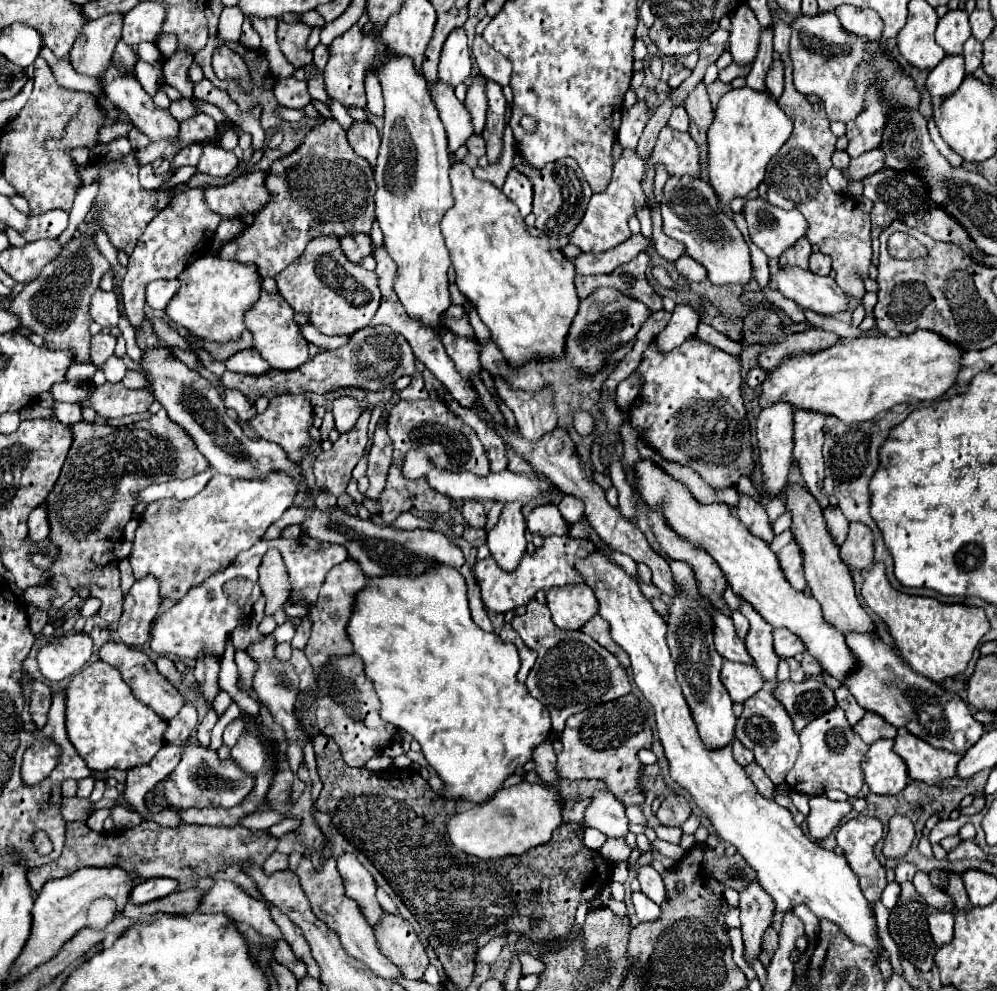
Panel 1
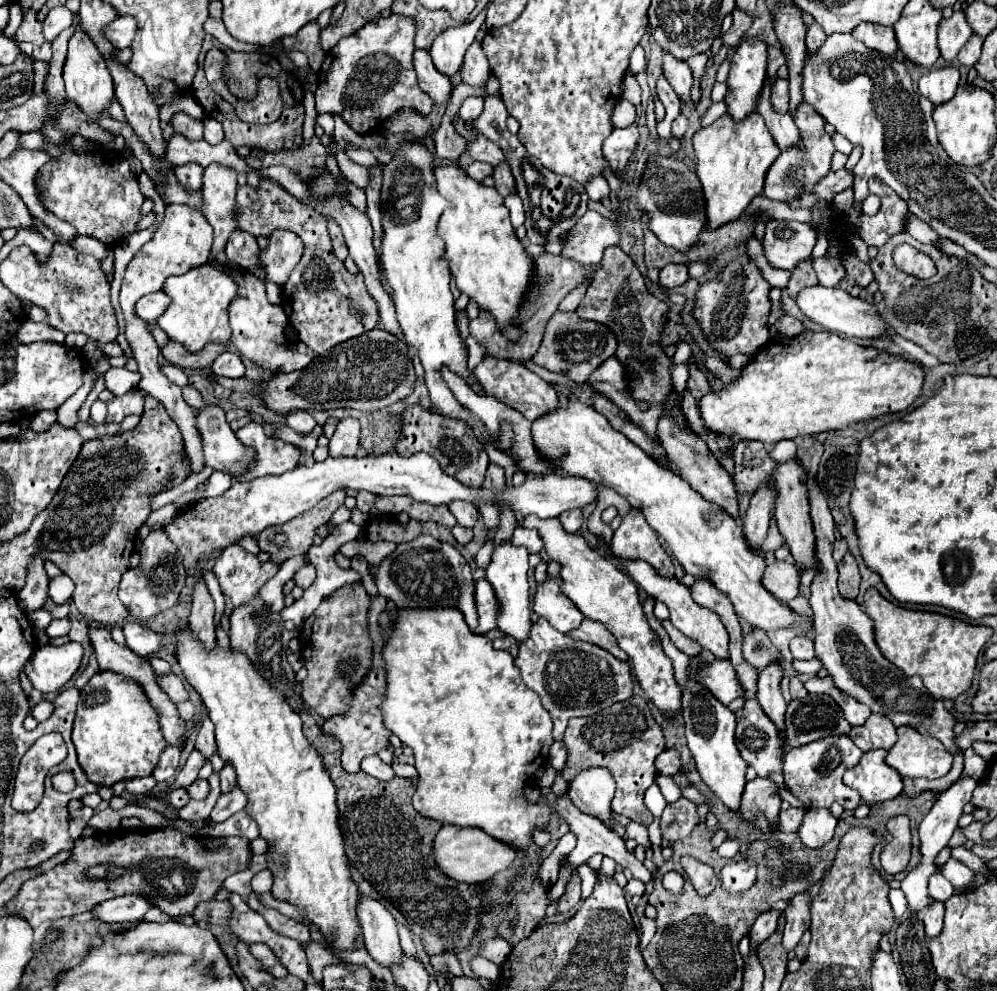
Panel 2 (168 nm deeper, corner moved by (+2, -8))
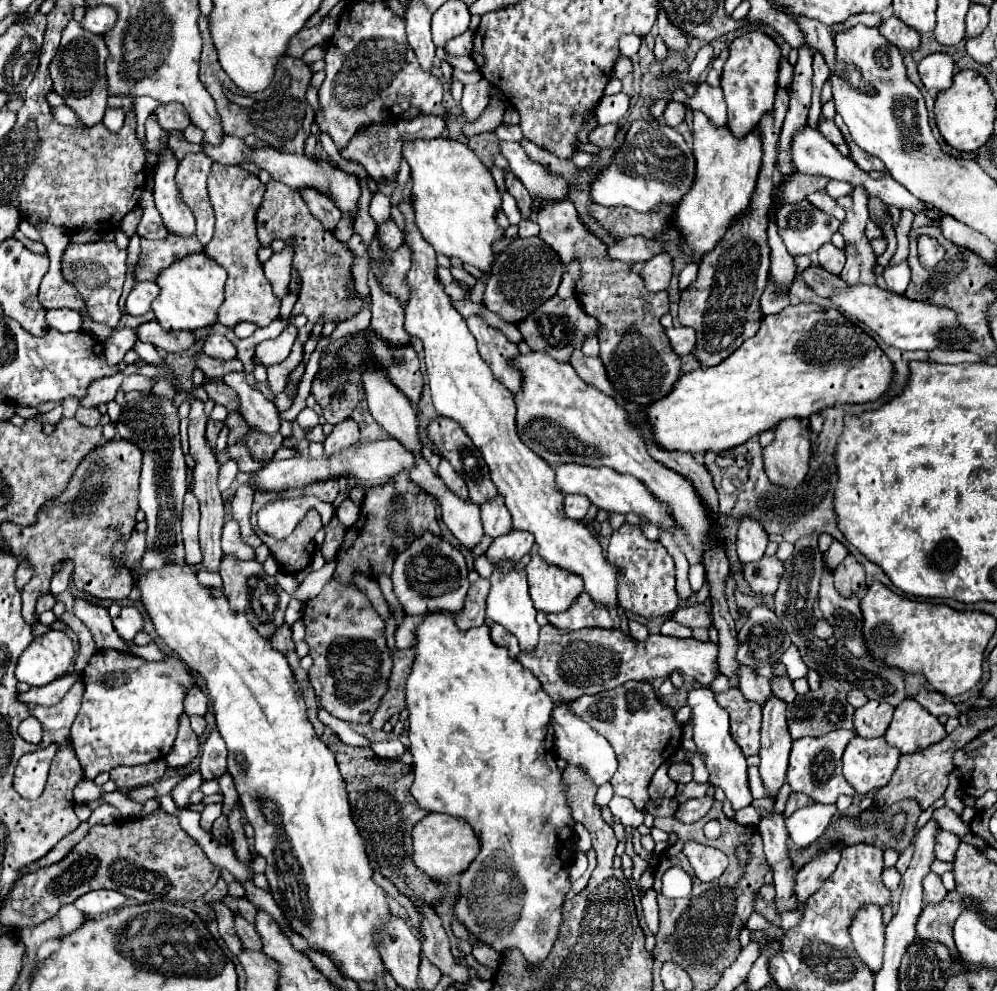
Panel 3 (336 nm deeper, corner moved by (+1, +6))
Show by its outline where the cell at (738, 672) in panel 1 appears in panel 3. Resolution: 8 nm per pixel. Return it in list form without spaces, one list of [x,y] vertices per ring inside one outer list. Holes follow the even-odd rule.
[[[544,624],[540,628],[540,640],[532,652],[520,652],[518,662],[534,672],[534,676],[542,682],[544,692],[554,700],[554,706],[570,704],[584,694],[598,694],[604,690],[612,690],[628,680],[652,680],[666,678],[672,670],[682,670],[686,676],[698,680],[704,688],[710,688],[716,676],[720,674],[718,658],[718,642],[700,642],[696,638],[672,638],[662,634],[652,634],[646,642],[632,642],[620,630],[604,630],[604,628],[582,628],[574,632],[558,630],[552,624]]]

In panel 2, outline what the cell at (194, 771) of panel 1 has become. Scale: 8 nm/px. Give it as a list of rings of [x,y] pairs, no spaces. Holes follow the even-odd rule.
[[[195,780],[195,784],[191,784],[191,786],[187,788],[187,792],[189,792],[189,796],[191,796],[193,800],[203,800],[203,798],[207,798],[207,794],[209,794],[209,782],[205,782],[205,780]]]

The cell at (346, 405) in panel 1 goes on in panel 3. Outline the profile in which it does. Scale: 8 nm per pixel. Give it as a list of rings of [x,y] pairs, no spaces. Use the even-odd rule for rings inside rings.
[[[352,418],[336,424],[334,430],[332,430],[332,434],[324,442],[324,454],[330,456],[330,454],[334,454],[334,452],[338,452],[342,448],[354,446],[358,442],[358,436],[360,436],[358,424]]]

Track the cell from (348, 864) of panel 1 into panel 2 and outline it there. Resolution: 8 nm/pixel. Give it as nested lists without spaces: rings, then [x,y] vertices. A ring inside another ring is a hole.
[[[363,896],[359,904],[359,922],[363,928],[363,946],[371,958],[385,968],[399,966],[403,950],[399,946],[397,922],[389,910],[381,902]]]

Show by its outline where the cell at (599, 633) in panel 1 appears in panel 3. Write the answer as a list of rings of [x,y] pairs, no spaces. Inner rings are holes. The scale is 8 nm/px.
[[[586,592],[576,598],[576,602],[562,614],[548,614],[548,622],[560,630],[580,630],[580,628],[614,628],[608,610],[598,608]]]

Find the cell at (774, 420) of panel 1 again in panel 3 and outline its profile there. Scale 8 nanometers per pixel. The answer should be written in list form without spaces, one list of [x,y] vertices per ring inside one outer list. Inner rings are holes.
[[[744,516],[740,520],[736,534],[736,552],[740,562],[748,564],[760,560],[764,556],[766,544],[768,544],[768,534],[762,528],[762,524],[752,516]]]

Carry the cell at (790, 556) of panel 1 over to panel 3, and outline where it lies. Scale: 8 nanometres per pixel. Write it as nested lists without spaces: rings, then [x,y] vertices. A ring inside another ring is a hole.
[[[764,556],[760,558],[760,562],[746,564],[742,572],[752,590],[760,594],[774,594],[784,574],[784,566],[776,556]]]

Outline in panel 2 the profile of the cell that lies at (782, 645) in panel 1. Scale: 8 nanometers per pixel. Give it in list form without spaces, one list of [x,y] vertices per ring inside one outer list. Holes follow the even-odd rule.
[[[797,636],[795,640],[791,640],[791,654],[797,660],[811,660],[811,658],[815,658],[813,640],[807,638],[807,636]]]

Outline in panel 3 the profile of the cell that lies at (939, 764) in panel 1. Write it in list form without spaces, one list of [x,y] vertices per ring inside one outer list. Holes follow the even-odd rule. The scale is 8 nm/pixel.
[[[910,698],[896,706],[894,720],[884,734],[886,742],[898,748],[900,754],[914,754],[916,750],[942,742],[946,736],[938,718]]]

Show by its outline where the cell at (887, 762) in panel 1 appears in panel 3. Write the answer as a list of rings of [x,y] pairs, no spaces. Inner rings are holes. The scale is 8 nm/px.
[[[856,736],[850,740],[850,744],[846,746],[844,756],[842,756],[844,776],[848,782],[852,782],[854,790],[858,794],[872,794],[890,782],[892,774],[896,772],[898,758],[900,758],[900,752],[894,750],[892,746],[888,746],[884,738],[870,738],[868,740],[868,738]]]

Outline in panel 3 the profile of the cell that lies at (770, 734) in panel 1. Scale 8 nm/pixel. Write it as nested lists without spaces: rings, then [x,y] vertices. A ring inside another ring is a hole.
[[[730,688],[728,692],[718,694],[716,702],[728,710],[732,738],[742,748],[744,756],[758,754],[762,706],[756,706],[756,702],[748,702],[738,688]]]

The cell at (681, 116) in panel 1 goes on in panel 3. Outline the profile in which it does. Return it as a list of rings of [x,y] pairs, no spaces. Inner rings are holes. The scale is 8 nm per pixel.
[[[672,100],[672,102],[668,102],[668,106],[666,106],[666,110],[664,110],[662,120],[664,120],[664,124],[668,124],[668,126],[676,128],[678,124],[682,124],[684,114],[686,114],[686,106],[684,106],[684,104],[680,104],[680,102],[674,102],[674,100]]]

